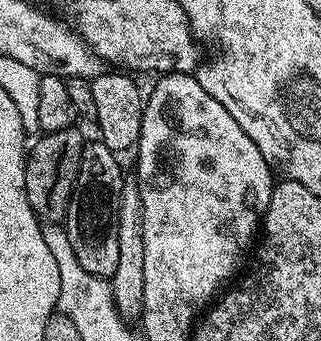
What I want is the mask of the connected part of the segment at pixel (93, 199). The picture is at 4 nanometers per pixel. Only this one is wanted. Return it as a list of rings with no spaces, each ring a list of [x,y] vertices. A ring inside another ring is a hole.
[[[100,142],[83,143],[80,170],[64,221],[68,242],[72,242],[72,250],[80,266],[84,266],[88,274],[103,278],[116,274],[116,265],[120,259],[120,242],[116,230],[124,177],[118,160],[119,157]]]

